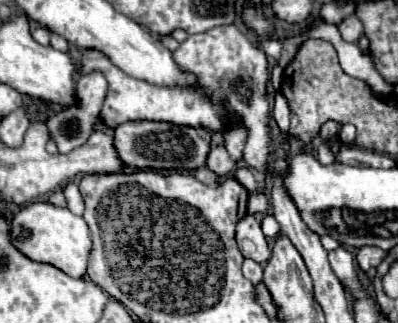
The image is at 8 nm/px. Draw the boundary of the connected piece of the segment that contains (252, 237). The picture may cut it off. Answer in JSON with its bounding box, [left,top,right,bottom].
[236,214,270,264]

